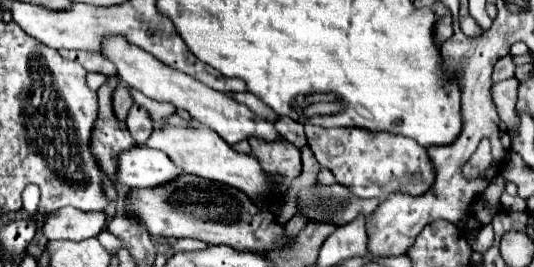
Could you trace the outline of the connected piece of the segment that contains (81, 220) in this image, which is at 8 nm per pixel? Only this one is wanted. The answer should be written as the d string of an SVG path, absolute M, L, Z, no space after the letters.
M61 208L45 216L41 232L47 240L85 240L105 230L105 212L83 212L77 208Z

